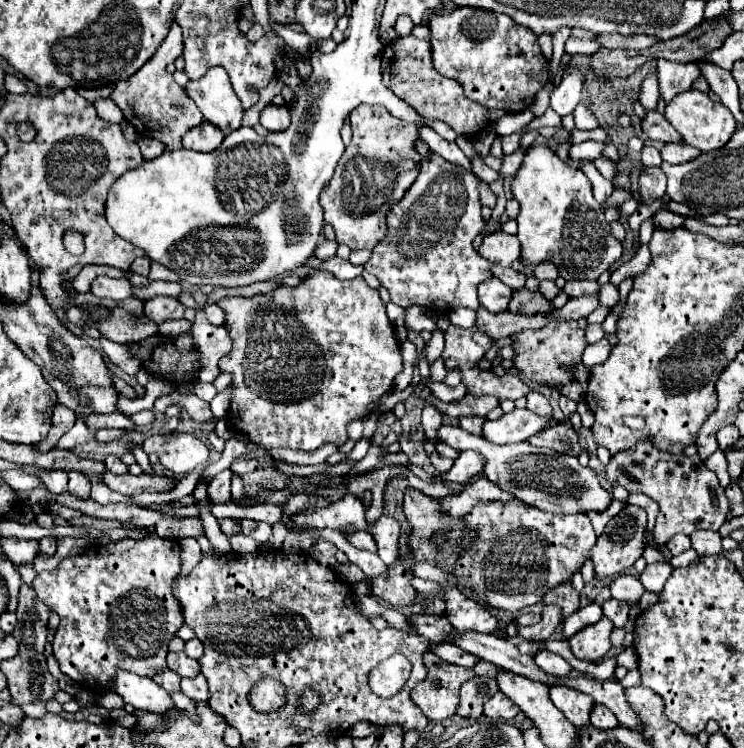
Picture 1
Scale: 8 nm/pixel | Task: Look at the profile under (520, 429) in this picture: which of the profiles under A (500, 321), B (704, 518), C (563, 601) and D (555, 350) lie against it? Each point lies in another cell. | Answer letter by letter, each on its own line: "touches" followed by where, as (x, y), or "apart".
A: apart
B: apart
C: apart
D: apart

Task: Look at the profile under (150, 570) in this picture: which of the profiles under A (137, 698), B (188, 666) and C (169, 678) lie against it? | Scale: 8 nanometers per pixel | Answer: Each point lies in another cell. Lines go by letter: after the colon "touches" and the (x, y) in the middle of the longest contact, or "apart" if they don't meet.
A: touches (127, 670)
B: touches (166, 660)
C: touches (158, 670)

